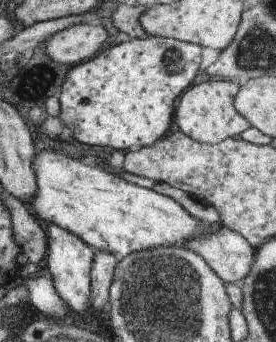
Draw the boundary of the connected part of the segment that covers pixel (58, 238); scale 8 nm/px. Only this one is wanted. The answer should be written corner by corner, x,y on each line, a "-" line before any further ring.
53,222
47,223
46,228
47,269
51,274
51,281
56,289
56,294
63,302
67,303
73,315
79,315
83,321
101,320
106,311
95,314
92,308
88,307
88,301
90,300
90,269
93,263
94,250
85,245
76,235
55,225

